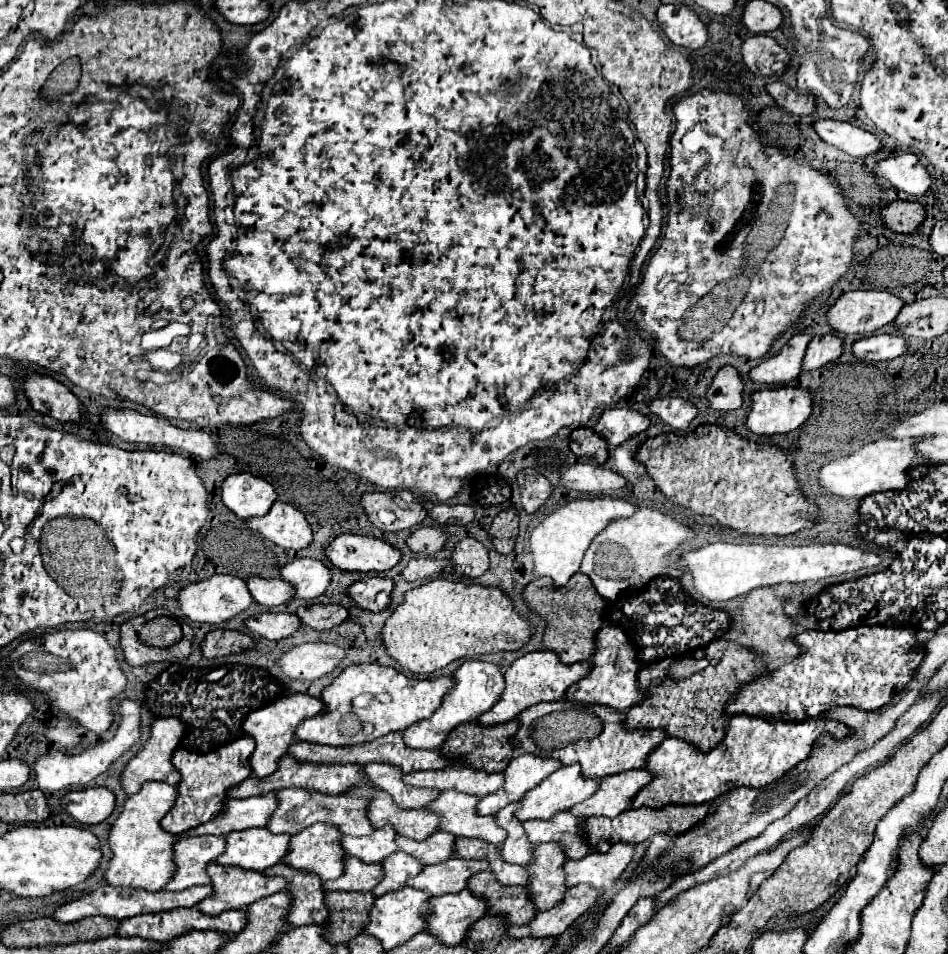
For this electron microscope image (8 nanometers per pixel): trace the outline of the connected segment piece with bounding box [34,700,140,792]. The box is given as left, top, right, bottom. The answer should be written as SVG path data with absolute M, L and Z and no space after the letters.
M124 700L120 704L122 726L118 728L112 740L106 740L94 748L88 748L80 754L64 754L60 750L50 750L48 754L40 756L36 762L36 782L42 792L56 792L56 790L70 790L70 788L84 788L88 782L104 774L110 764L114 764L126 750L130 750L140 740L140 706L132 700Z

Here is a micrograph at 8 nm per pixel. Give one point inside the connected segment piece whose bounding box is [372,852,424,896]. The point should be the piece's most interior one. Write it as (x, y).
(399, 867)

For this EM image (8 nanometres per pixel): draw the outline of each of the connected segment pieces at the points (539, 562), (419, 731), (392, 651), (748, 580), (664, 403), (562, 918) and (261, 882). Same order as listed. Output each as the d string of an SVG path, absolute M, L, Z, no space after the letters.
M578 498L544 518L530 536L530 548L534 556L534 570L538 576L548 576L556 586L564 586L572 574L578 572L588 544L606 528L608 522L628 518L636 512L636 506L620 498Z
M468 660L464 662L456 672L454 672L454 688L446 694L440 710L432 714L428 720L420 720L418 724L410 726L404 730L404 742L410 748L428 748L428 750L438 750L440 744L444 744L446 736L464 722L474 720L476 716L484 714L488 708L492 708L502 692L504 692L504 670L492 662L482 662L482 660Z
M432 580L418 588L412 588L406 594L406 602L396 608L396 612L388 618L382 638L388 654L400 662L402 668L414 674L432 674L448 666L454 660L502 652L502 650L520 650L534 634L532 626L526 626L526 620L514 610L512 598L496 586L480 586L480 584L450 584L448 580Z
M708 544L696 552L682 556L682 564L692 572L696 588L710 602L732 600L760 586L776 586L782 582L816 582L828 576L874 568L880 556L862 548L826 544L826 546L762 546L762 544Z
M660 398L650 404L650 410L660 416L666 424L678 430L686 430L696 418L698 408L684 398Z
M576 884L568 890L566 900L546 912L540 912L530 924L510 926L508 936L512 938L548 938L566 932L584 912L588 912L602 896L602 890L590 884Z
M210 864L208 866L208 874L212 878L214 894L208 896L206 900L202 900L200 904L196 904L196 910L204 912L204 914L212 914L212 916L216 916L220 912L228 912L228 910L248 908L248 904L254 904L256 900L262 900L264 896L272 896L276 892L288 890L288 880L284 880L282 876L264 876L262 872L256 872L256 870L246 870L246 868L236 868L236 866L222 866L222 864Z

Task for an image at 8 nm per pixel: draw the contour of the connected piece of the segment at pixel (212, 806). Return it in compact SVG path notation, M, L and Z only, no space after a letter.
M242 736L208 754L196 754L196 752L184 750L184 748L176 750L172 764L182 774L182 782L178 786L178 800L176 800L174 808L162 820L162 828L170 834L182 834L182 832L188 832L188 830L220 816L224 812L224 804L228 800L228 790L232 786L238 786L252 772L250 754L254 752L254 746L256 746L256 742L250 736Z

